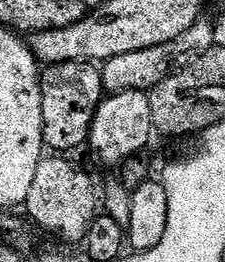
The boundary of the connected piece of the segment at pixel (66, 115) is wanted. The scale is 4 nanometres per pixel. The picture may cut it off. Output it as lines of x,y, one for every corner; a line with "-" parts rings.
66,62
51,66
42,75
43,88
43,141
52,151
67,152
86,143
91,136
91,125
99,103
105,97
103,71
93,62

